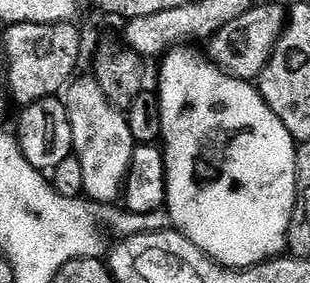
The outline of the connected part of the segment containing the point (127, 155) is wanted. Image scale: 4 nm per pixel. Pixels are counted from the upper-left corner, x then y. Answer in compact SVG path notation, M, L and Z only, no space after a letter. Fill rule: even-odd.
M74 77L63 91L67 120L71 120L73 154L83 168L85 194L94 203L113 202L116 198L118 201L123 194L125 177L133 165L135 143L131 136L129 120L122 111L111 105L107 96L103 96L103 88L99 88L96 78L81 77Z

